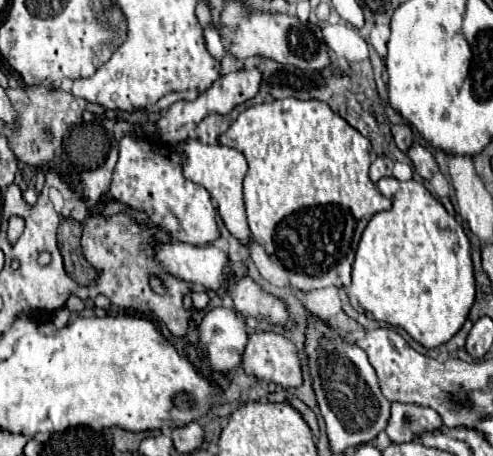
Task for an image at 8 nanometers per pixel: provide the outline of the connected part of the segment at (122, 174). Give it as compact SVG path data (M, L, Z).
M125 135L117 143L119 161L113 171L111 195L129 205L131 209L143 211L149 219L171 235L175 241L183 241L195 247L213 245L219 239L219 227L215 221L215 207L205 187L183 177L183 159L173 147L159 147L137 135Z

